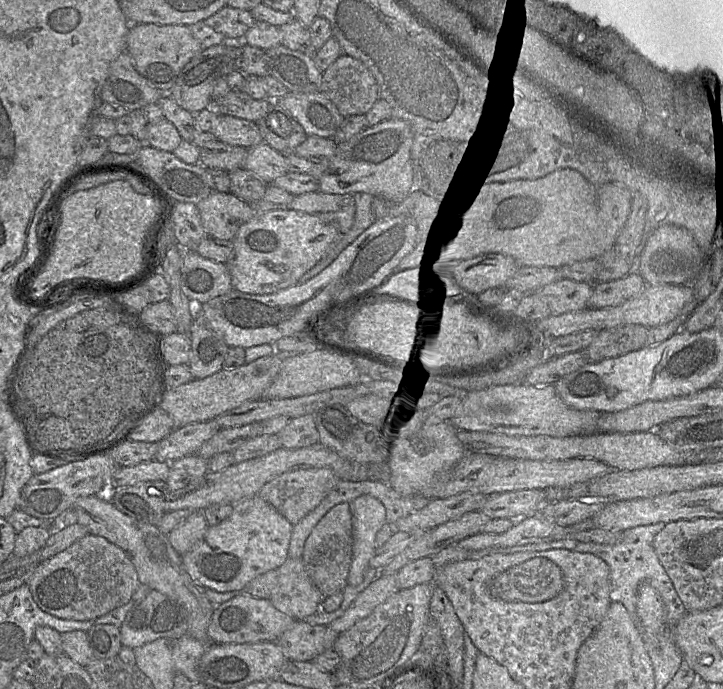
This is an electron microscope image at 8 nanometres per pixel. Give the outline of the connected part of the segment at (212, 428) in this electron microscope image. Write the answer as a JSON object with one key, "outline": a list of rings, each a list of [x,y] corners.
{"outline":[[[215,419],[193,422],[175,428],[168,436],[158,442],[154,460],[173,462],[197,452],[202,444],[220,430]]]}

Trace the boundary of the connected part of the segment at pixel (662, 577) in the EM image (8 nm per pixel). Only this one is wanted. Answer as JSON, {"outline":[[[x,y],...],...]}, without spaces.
{"outline":[[[656,523],[627,529],[622,532],[620,540],[615,544],[599,544],[594,542],[581,542],[575,539],[563,539],[510,546],[508,549],[499,550],[499,554],[545,551],[550,549],[567,549],[594,554],[603,559],[610,567],[612,581],[611,601],[622,603],[636,618],[637,588],[641,582],[647,581],[660,594],[665,605],[668,621],[675,626],[679,619],[690,611],[680,598],[671,577],[665,567],[663,568],[652,544],[654,537],[660,533],[665,526],[666,524],[664,523]]]}

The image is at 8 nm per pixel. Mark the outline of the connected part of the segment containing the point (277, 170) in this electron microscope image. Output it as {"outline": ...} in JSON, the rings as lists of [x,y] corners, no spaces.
{"outline":[[[265,142],[247,149],[247,152],[243,168],[254,172],[268,184],[288,172],[286,155]]]}

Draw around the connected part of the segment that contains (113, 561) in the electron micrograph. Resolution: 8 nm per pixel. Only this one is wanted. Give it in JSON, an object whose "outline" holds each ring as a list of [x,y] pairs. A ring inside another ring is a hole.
{"outline":[[[91,533],[40,563],[26,583],[43,611],[73,620],[89,620],[110,612],[130,601],[140,585],[128,555],[106,538]]]}

